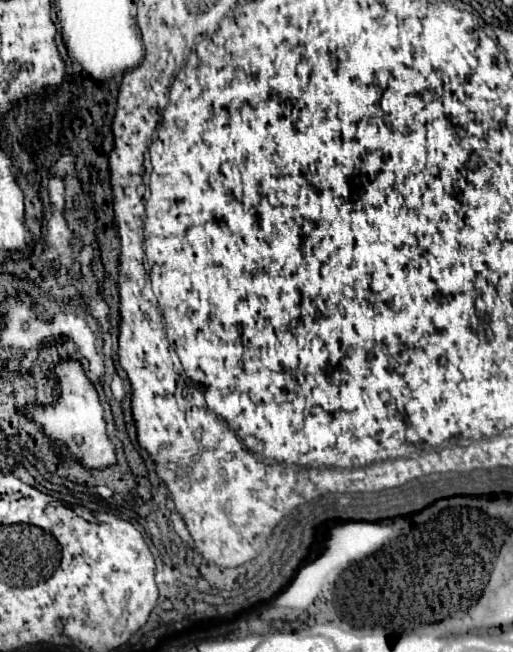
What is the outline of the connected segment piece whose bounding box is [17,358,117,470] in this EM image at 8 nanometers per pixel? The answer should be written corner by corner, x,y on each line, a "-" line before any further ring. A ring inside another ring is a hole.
63,358
59,360
49,374
57,380
57,400
51,404
25,404
17,408
17,414
37,422
41,432
51,440
61,462
81,464
87,470
105,470
117,464
115,444
107,436
105,412
99,402
93,382
85,376
85,370
79,360
-
79,438
79,440
77,440

